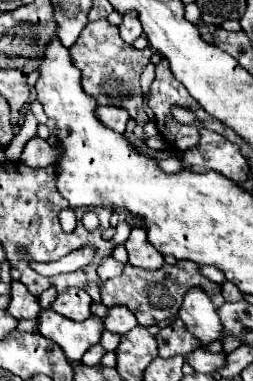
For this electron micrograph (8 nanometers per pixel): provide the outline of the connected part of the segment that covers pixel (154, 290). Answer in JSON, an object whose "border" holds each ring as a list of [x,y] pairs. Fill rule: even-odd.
{"border":[[[178,261],[176,265],[164,265],[164,267],[160,267],[160,271],[144,271],[140,267],[132,267],[130,263],[126,263],[120,277],[108,279],[106,283],[102,283],[100,297],[102,297],[102,303],[106,307],[126,305],[136,315],[136,319],[142,327],[150,327],[150,325],[156,325],[164,319],[168,319],[168,317],[174,317],[178,313],[178,307],[180,307],[182,299],[184,299],[184,291],[188,291],[188,287],[196,287],[196,285],[200,285],[200,287],[204,287],[204,291],[208,291],[208,295],[210,295],[216,309],[220,309],[224,305],[220,285],[210,283],[208,279],[204,279],[198,271],[198,265],[192,263],[192,261]],[[148,295],[150,297],[166,295],[166,299],[164,301],[150,301]],[[154,303],[158,303],[160,307],[156,307]],[[162,305],[168,305],[168,307],[162,307]]]}

